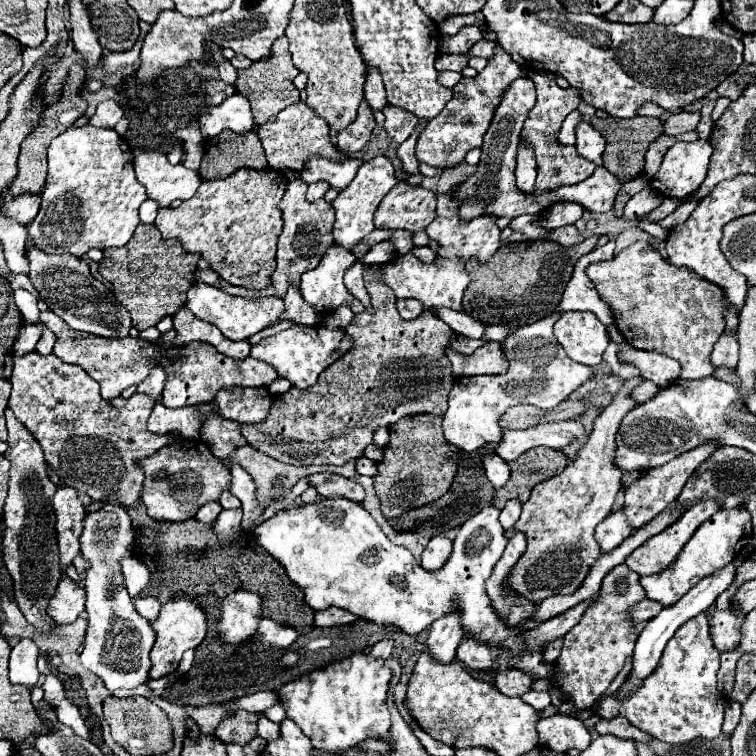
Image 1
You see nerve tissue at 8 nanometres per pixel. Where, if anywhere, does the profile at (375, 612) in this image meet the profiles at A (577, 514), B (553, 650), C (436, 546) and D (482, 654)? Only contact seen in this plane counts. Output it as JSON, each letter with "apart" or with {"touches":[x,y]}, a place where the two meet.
{"A":{"touches":[505,536]},"B":{"touches":[545,659]},"C":{"touches":[443,562]},"D":{"touches":[480,644]}}

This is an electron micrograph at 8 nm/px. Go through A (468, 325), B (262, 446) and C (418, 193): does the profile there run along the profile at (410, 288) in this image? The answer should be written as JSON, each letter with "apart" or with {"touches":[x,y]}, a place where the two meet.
{"A":{"touches":[450,308]},"B":{"touches":[384,282]},"C":{"touches":[435,212]}}

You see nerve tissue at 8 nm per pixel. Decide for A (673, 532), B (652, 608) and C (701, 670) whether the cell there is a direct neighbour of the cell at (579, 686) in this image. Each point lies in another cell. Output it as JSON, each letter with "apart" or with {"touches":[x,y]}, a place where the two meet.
{"A":{"touches":[632,569]},"B":{"touches":[630,609]},"C":{"touches":[596,701]}}

